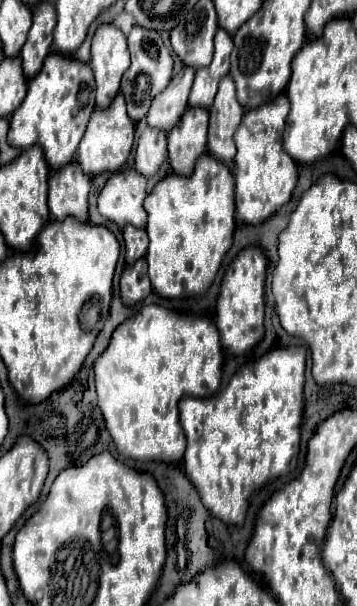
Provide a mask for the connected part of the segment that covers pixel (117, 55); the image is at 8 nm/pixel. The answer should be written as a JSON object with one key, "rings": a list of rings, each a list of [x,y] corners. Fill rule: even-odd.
{"rings":[[[100,25],[92,39],[90,67],[96,77],[96,107],[110,107],[120,89],[120,79],[128,69],[130,55],[126,37],[114,25]]]}

